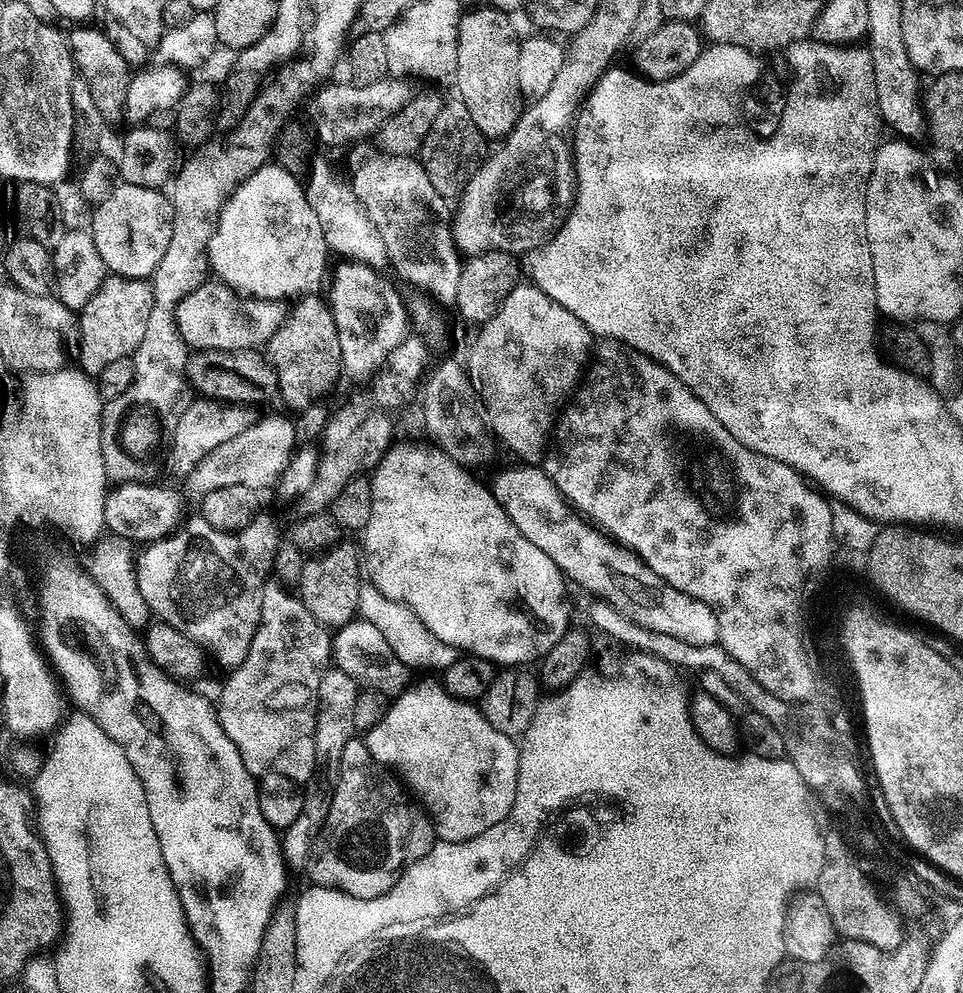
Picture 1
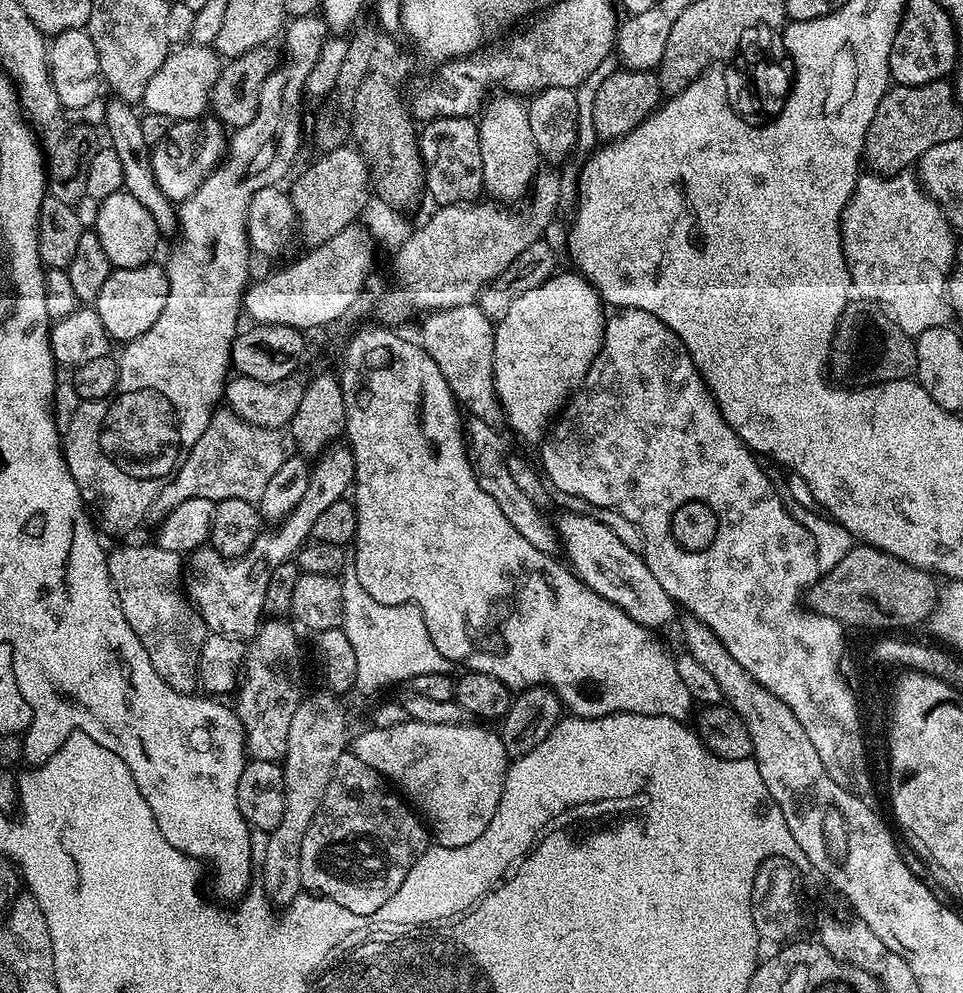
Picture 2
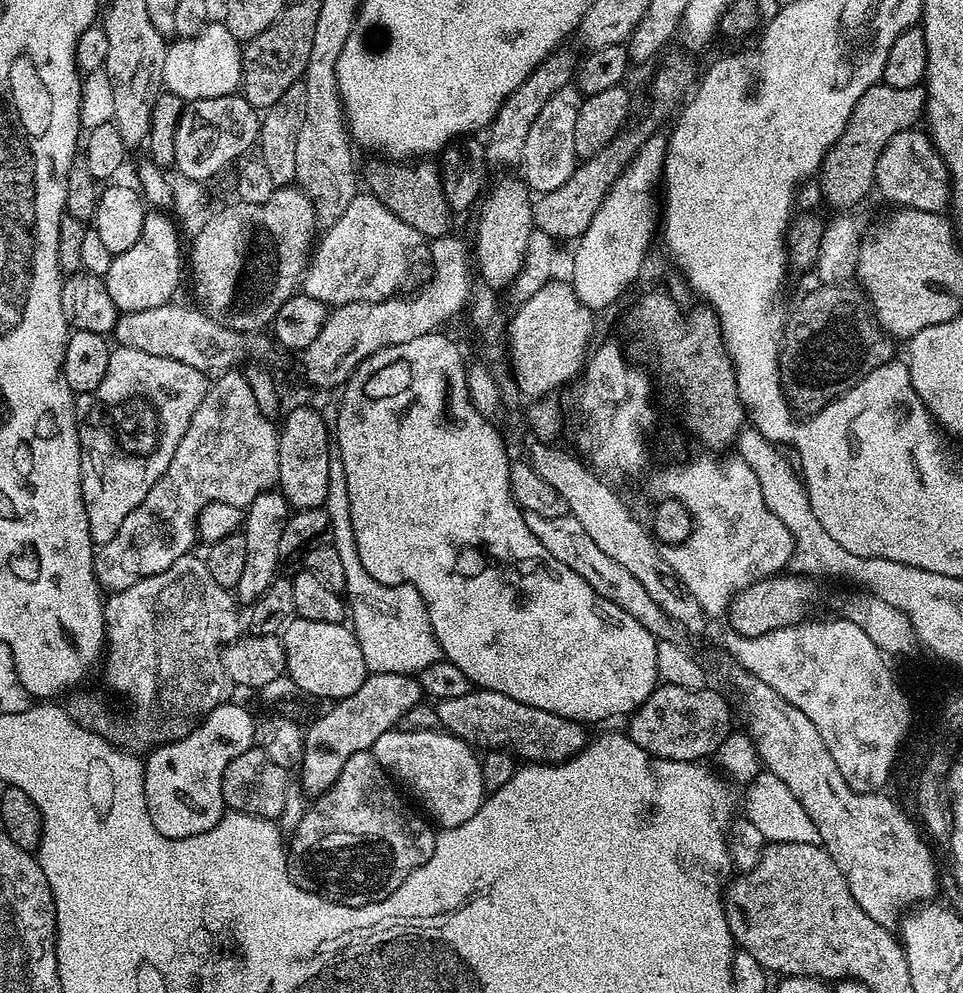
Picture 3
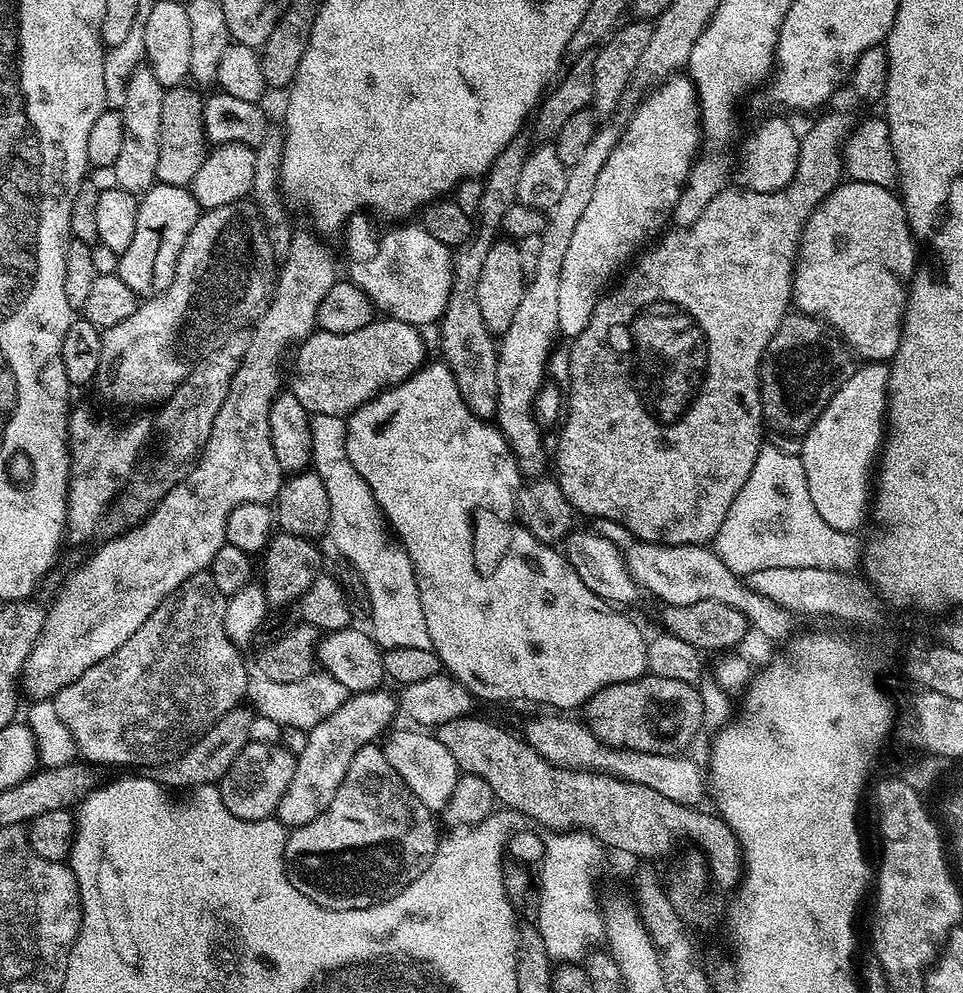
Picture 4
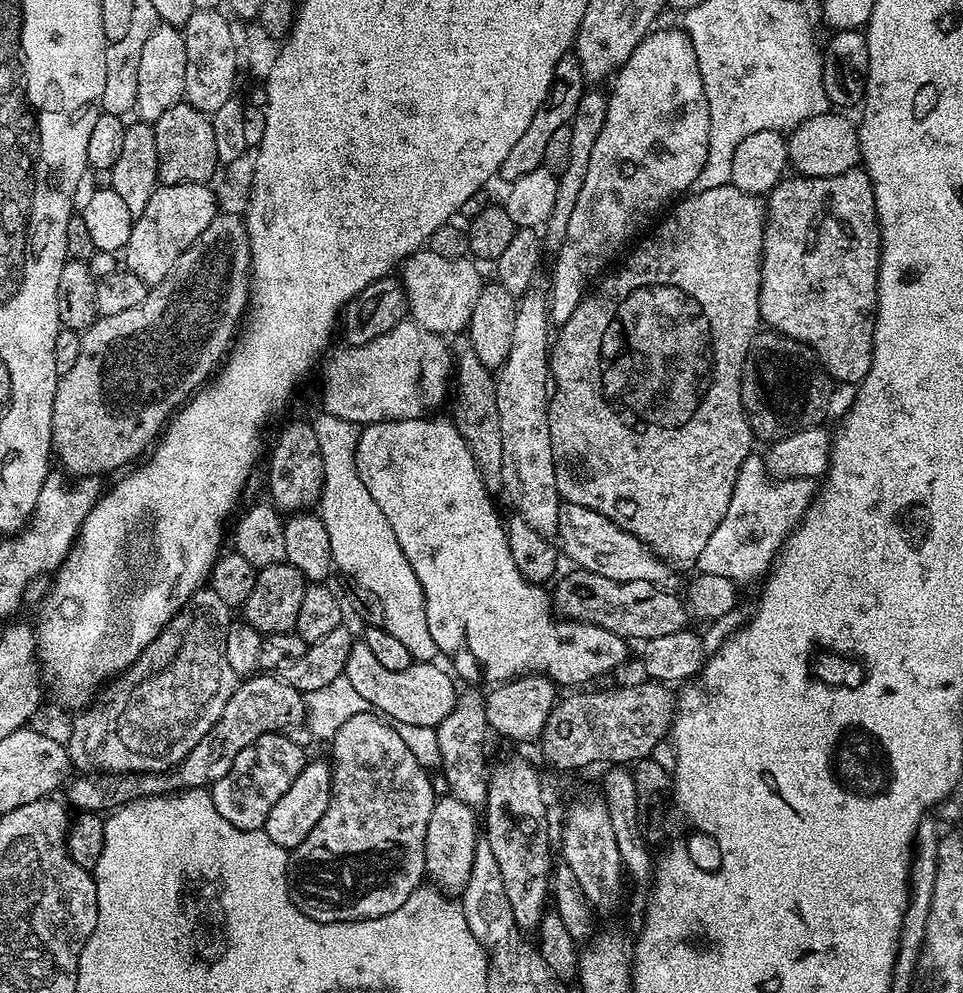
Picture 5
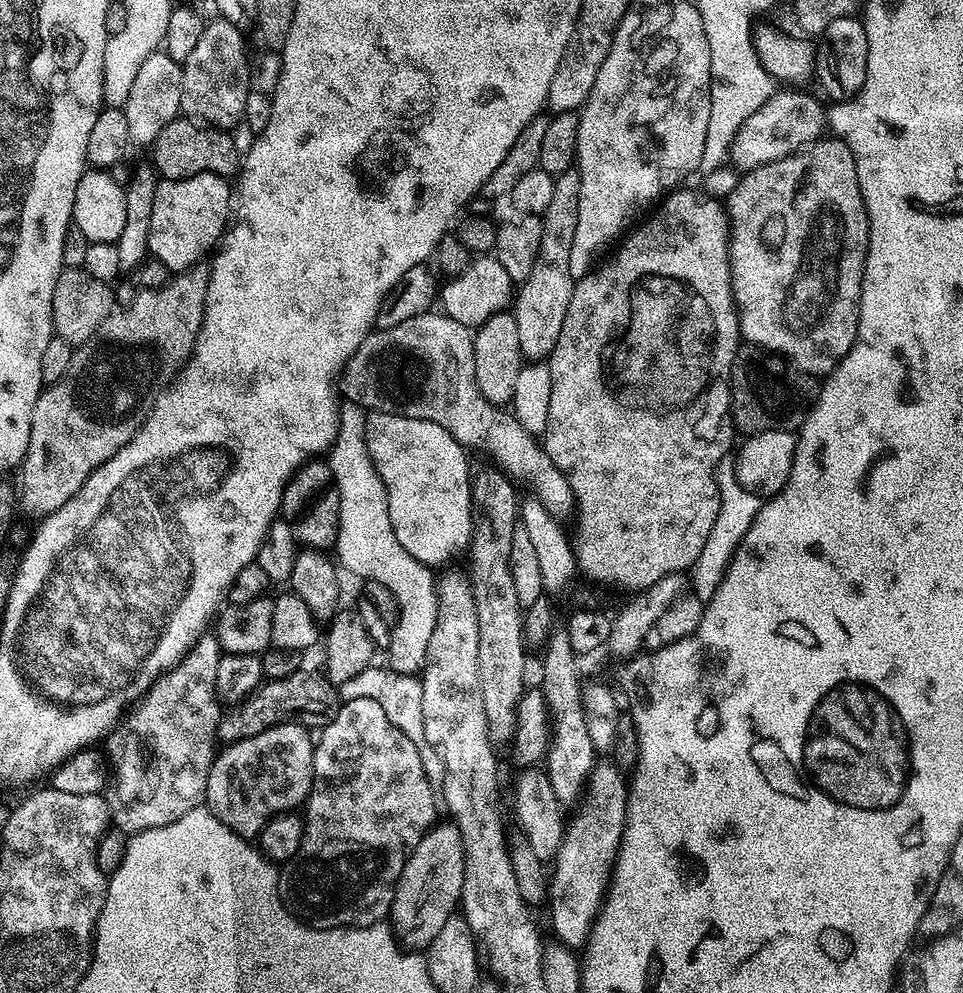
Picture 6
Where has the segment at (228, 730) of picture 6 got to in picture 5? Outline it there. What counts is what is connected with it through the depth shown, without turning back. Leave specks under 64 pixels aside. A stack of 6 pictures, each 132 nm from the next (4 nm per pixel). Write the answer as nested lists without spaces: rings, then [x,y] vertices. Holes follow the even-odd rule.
[[[253,674],[241,679],[236,685],[234,694],[230,694],[230,702],[226,702],[226,710],[222,710],[222,718],[210,726],[210,730],[186,754],[184,761],[175,769],[166,772],[126,772],[120,775],[98,774],[90,776],[80,774],[69,779],[67,803],[80,812],[107,813],[121,804],[128,804],[132,800],[142,800],[146,796],[162,796],[172,794],[181,788],[207,789],[222,778],[224,769],[228,768],[262,734],[284,732],[291,724],[298,726],[305,723],[304,696],[294,686],[290,686],[276,674]]]

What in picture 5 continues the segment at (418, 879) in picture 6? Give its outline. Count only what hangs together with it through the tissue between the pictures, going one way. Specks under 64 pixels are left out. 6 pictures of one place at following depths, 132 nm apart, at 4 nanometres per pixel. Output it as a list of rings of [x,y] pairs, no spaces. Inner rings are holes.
[[[451,794],[443,795],[436,801],[427,822],[426,842],[424,843],[425,873],[438,888],[445,893],[461,893],[470,876],[473,854],[478,839],[478,820],[475,811]]]

